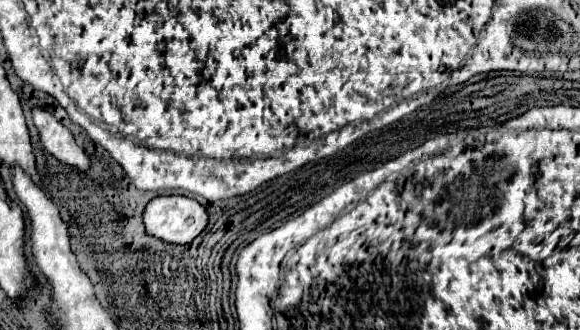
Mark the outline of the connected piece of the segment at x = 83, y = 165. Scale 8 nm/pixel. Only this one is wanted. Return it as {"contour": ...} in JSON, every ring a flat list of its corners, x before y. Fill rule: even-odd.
{"contour":[[34,107,32,111,34,125,40,131,42,145,52,153,60,163,70,165,78,171,88,171,90,169,90,157,84,153,82,147,76,145,72,133,50,113,46,113,42,107]]}

